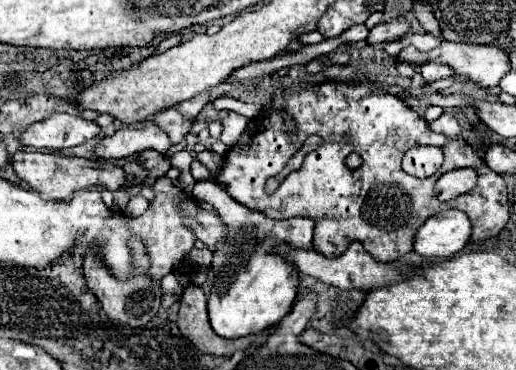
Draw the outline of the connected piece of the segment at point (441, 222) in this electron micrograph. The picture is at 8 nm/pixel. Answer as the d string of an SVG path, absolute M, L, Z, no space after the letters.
M444 210L430 216L418 230L414 252L424 258L450 258L470 238L470 220L460 210Z

